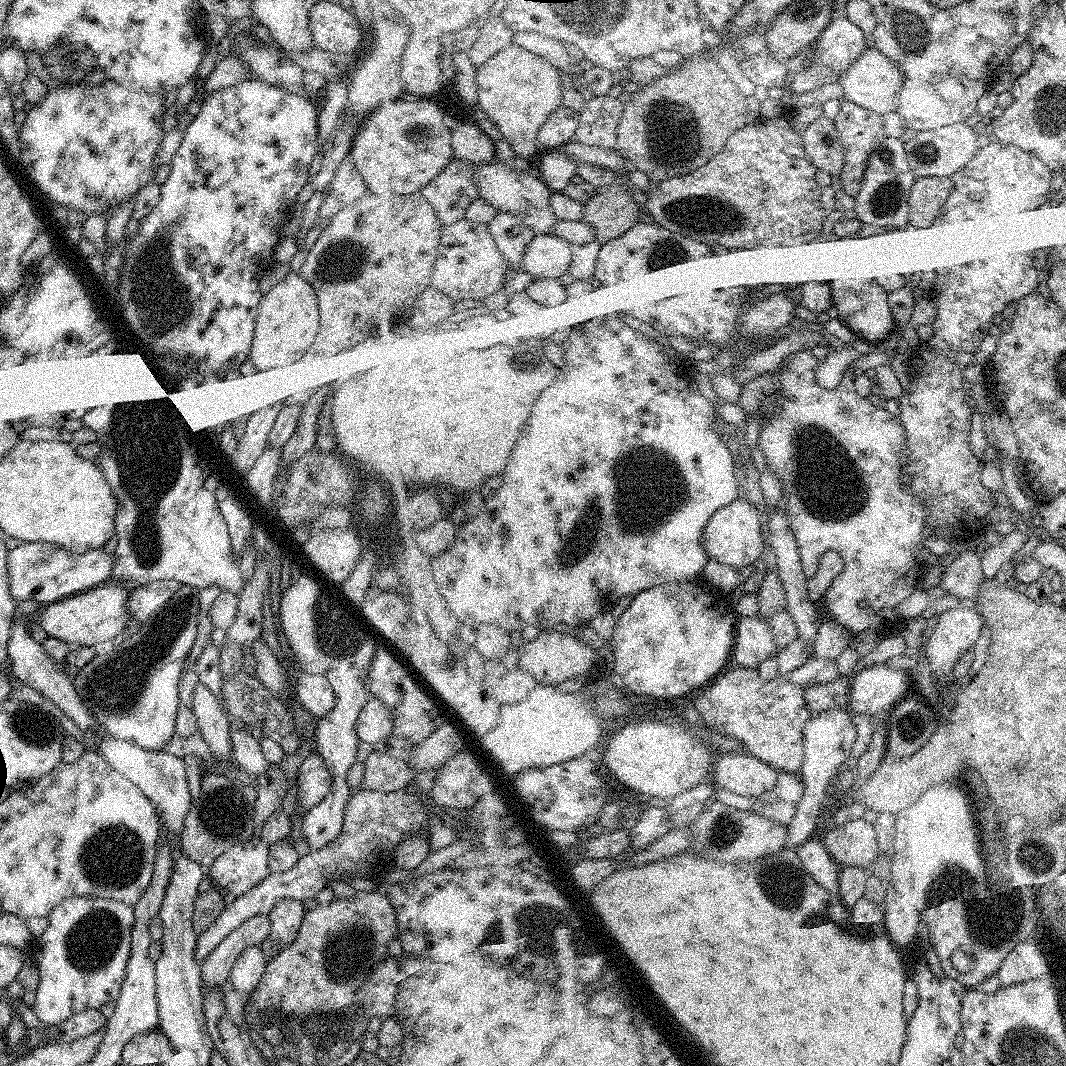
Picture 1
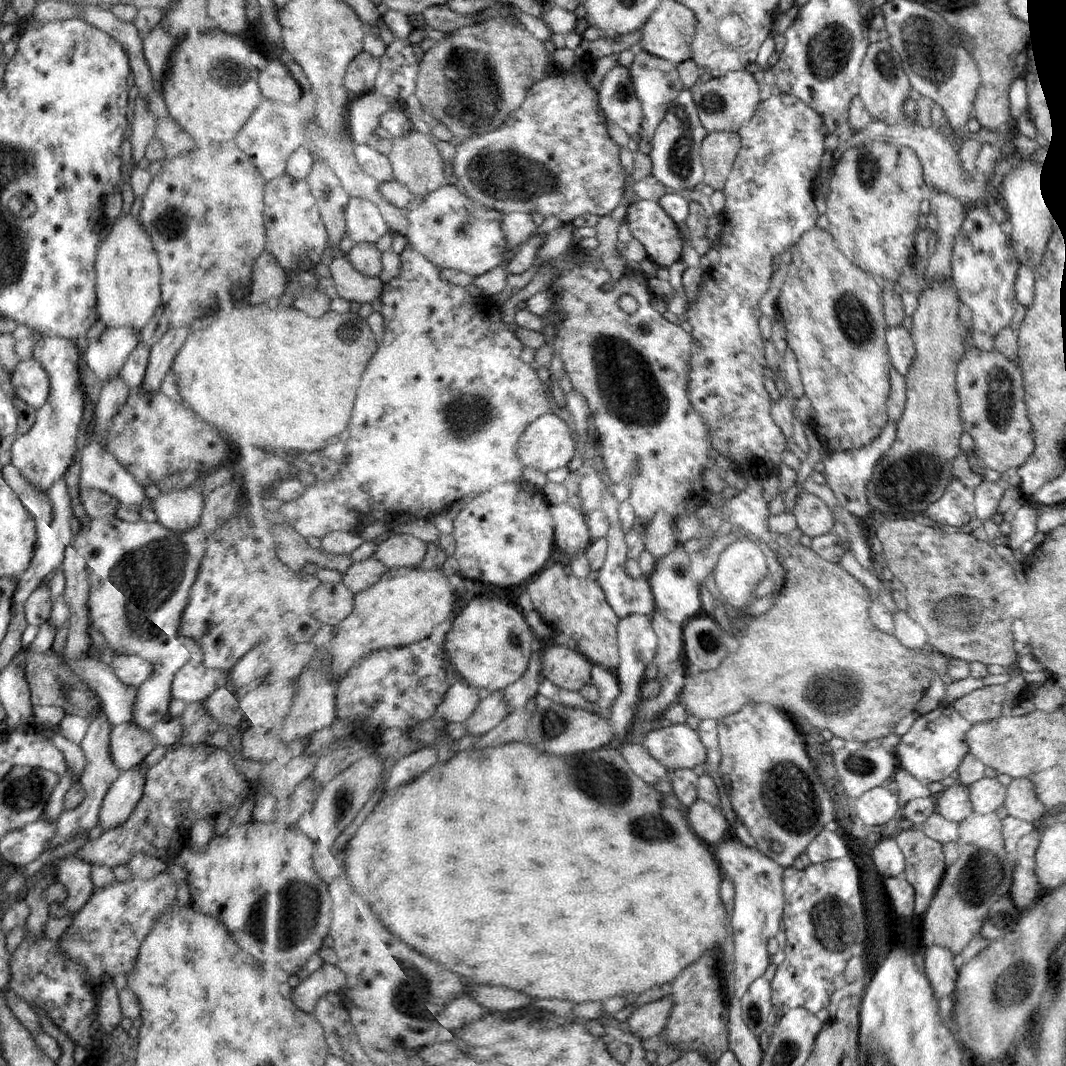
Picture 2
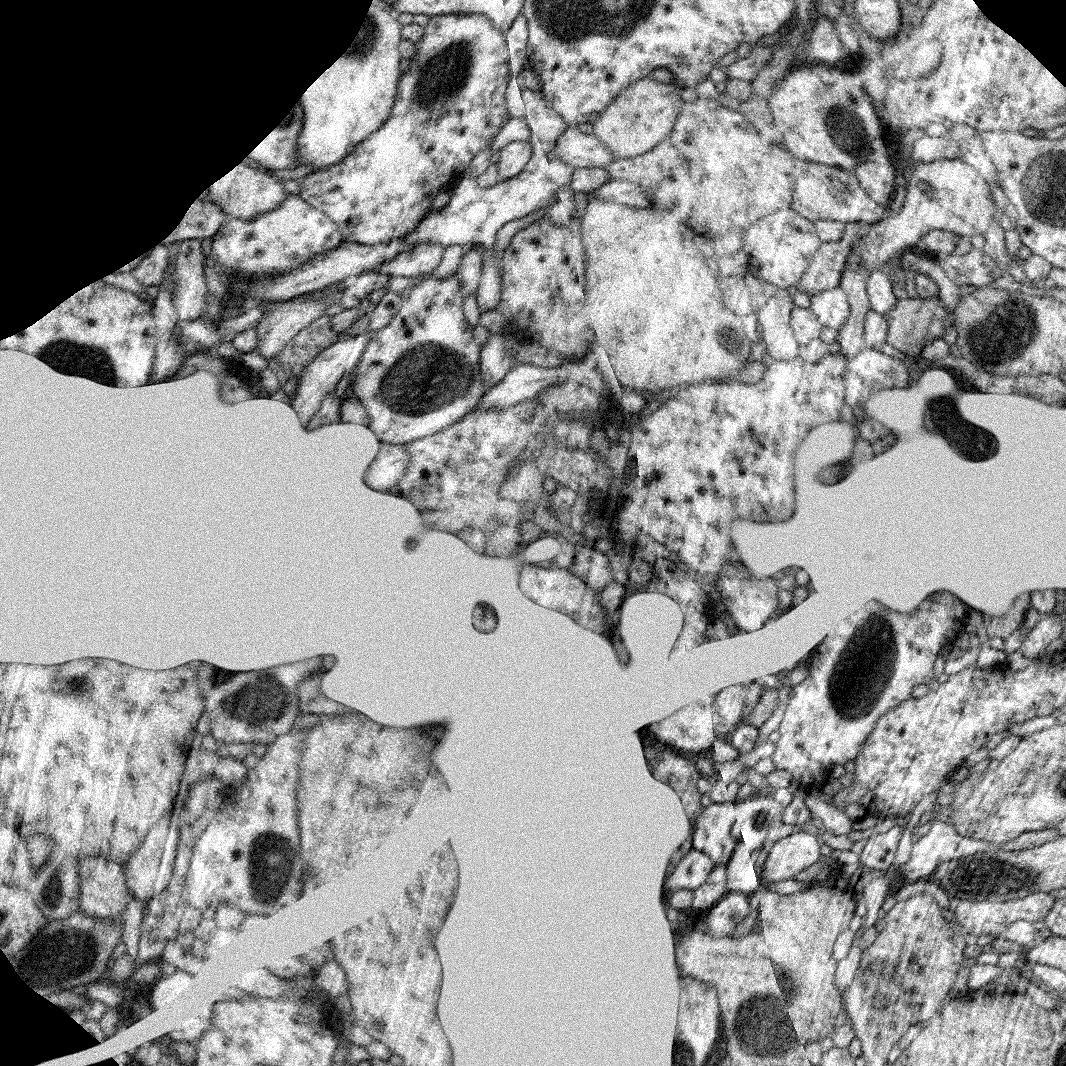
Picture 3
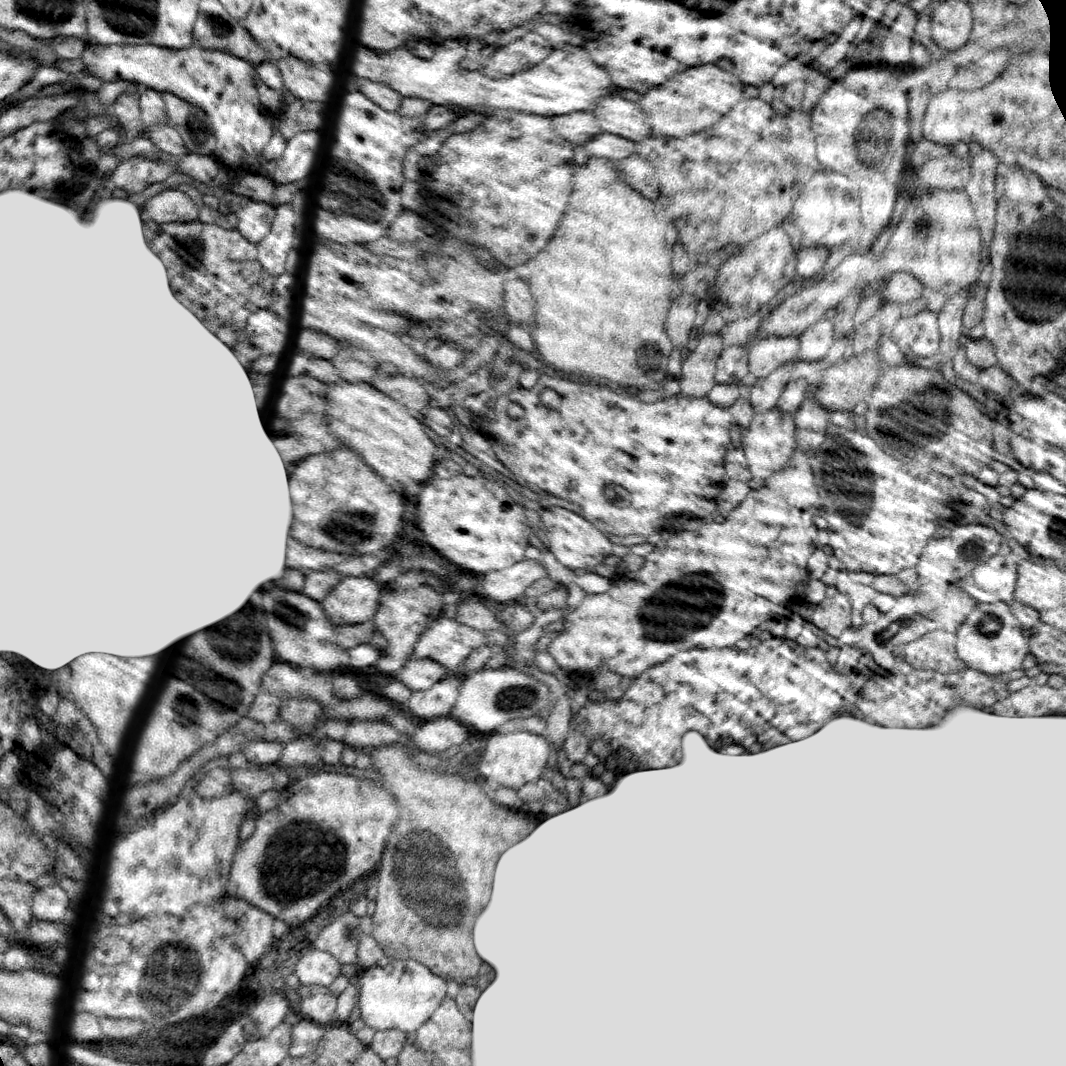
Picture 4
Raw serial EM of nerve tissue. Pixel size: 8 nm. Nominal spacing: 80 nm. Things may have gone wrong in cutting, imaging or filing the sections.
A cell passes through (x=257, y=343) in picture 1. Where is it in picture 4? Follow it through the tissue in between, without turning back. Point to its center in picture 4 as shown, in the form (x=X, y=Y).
(x=698, y=97)

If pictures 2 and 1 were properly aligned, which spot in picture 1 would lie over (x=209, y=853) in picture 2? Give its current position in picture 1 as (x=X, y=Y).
(x=418, y=887)

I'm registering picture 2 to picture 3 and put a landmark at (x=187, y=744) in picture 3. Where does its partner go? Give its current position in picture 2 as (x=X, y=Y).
(x=290, y=997)

